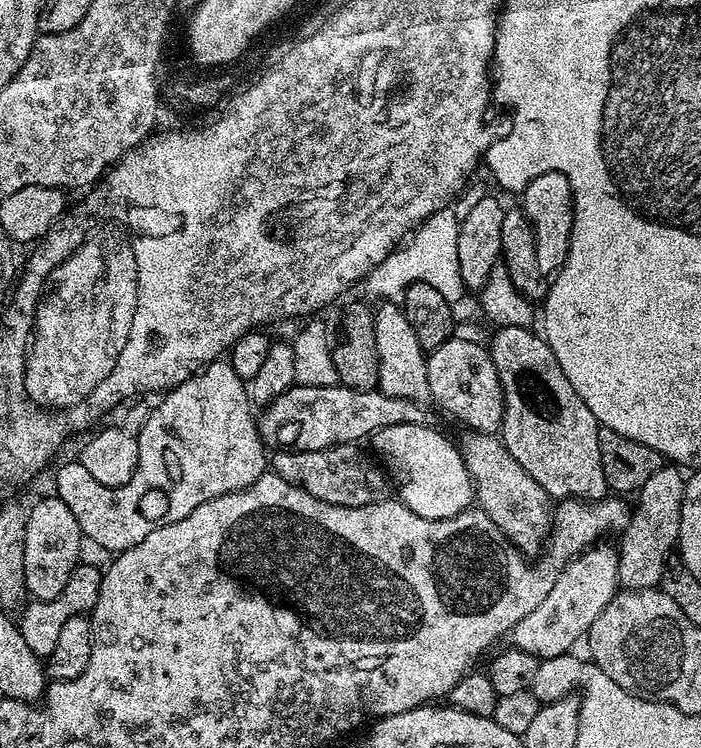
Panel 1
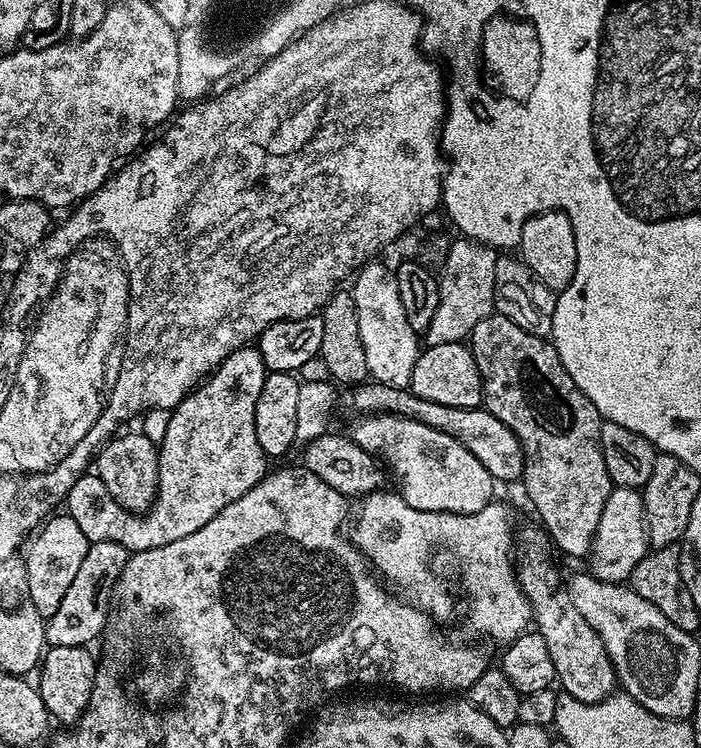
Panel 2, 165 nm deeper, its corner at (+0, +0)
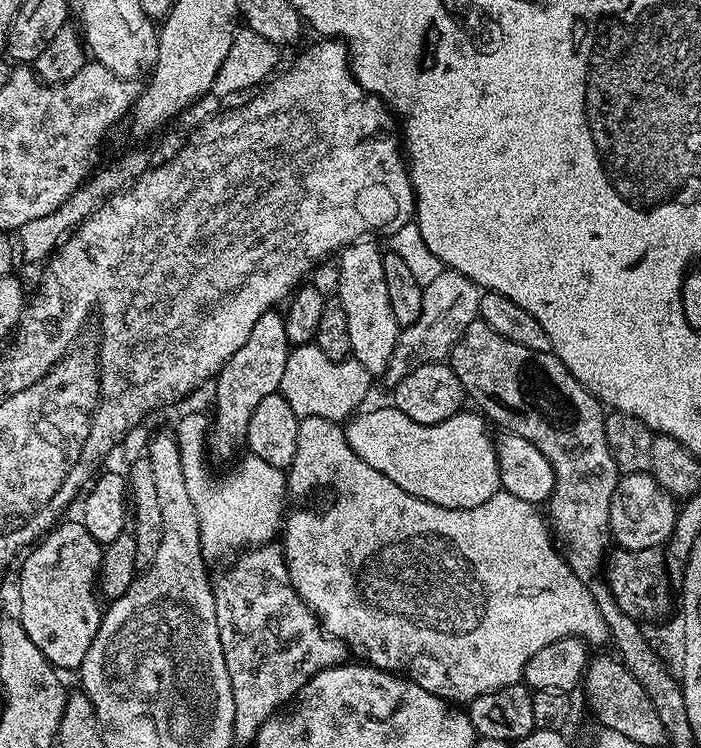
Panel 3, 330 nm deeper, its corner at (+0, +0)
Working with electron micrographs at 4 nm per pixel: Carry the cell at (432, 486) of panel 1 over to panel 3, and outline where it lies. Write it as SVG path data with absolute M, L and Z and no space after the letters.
M395 406L387 407L361 411L344 428L350 450L366 466L374 466L378 474L386 474L406 494L443 508L482 506L501 491L496 445L493 437L488 437L489 425L483 415L461 410L446 418L446 422L423 424L406 418Z

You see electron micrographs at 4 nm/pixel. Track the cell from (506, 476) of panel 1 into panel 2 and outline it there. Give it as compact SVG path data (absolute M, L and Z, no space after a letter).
M535 527L524 528L521 532L519 529L518 563L515 565L516 579L520 581L520 589L526 594L532 607L532 624L535 631L539 632L542 642L546 642L546 650L550 650L550 662L554 662L559 687L564 687L563 691L578 702L597 704L617 691L616 671L610 662L610 654L606 654L606 646L602 642L602 638L598 638L594 626L590 626L590 622L586 622L586 618L582 618L582 614L578 611L578 606L574 606L571 596L567 594L556 596L562 592L562 580L560 584L560 572L552 565L554 545L548 539L548 533L544 531L543 527Z

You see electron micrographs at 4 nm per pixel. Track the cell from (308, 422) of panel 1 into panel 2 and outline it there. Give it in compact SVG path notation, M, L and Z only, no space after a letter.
M364 382L355 389L352 396L352 404L360 414L379 414L388 412L392 416L405 416L411 420L422 422L434 430L442 430L442 434L450 434L454 442L466 446L482 466L486 466L493 481L516 480L524 475L524 451L514 438L510 426L506 422L498 422L494 414L481 406L478 408L463 408L462 406L441 406L438 402L426 402L424 398L418 398L411 390L398 386L386 386L375 382Z

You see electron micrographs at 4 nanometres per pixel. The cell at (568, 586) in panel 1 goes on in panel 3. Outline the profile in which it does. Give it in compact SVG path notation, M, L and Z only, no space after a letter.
M629 472L616 481L614 498L610 498L612 540L626 550L646 550L667 545L676 525L678 504L651 474Z

